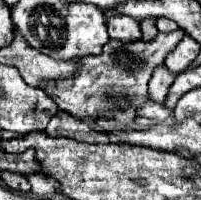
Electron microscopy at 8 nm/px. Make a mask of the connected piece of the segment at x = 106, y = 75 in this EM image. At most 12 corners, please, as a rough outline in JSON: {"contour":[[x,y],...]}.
{"contour":[[185,33],[109,41],[41,83],[77,119],[135,127],[147,83]]}

